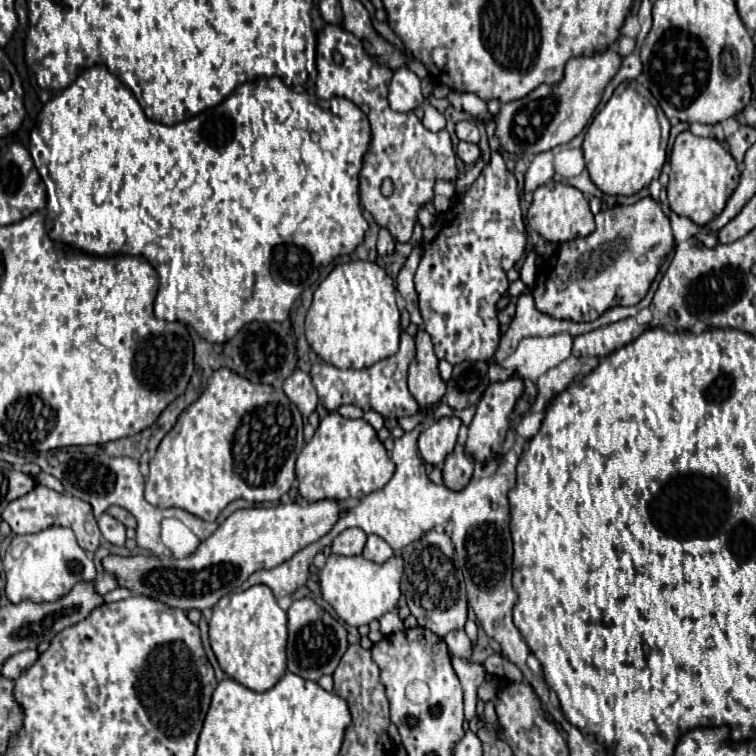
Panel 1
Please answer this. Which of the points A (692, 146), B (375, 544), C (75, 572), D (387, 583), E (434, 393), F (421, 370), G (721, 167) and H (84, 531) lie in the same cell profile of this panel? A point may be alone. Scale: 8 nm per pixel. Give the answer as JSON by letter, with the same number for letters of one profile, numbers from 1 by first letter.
{"A":1,"B":2,"C":3,"D":4,"E":5,"F":5,"G":1,"H":6}

